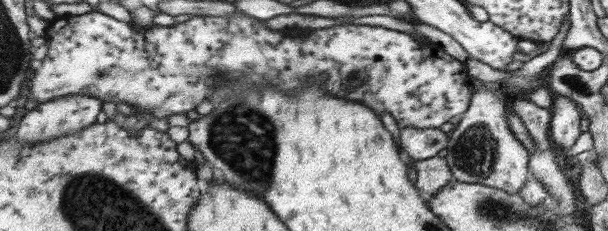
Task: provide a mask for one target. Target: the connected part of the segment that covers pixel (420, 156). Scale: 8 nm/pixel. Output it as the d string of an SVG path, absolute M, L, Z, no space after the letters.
M401 128L399 137L401 150L413 160L429 160L436 157L439 151L448 148L450 134L443 133L439 128Z

